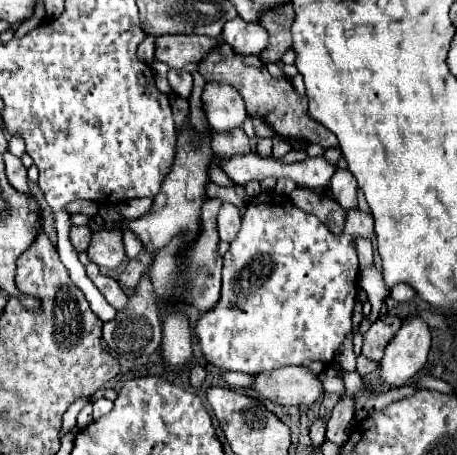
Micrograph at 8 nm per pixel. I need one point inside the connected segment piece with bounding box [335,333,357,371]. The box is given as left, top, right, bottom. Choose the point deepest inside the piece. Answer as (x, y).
(345, 357)

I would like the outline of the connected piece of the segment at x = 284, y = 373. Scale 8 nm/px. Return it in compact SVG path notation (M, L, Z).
M283 367L271 373L257 373L251 389L255 389L257 393L261 393L261 397L271 399L277 405L313 405L323 393L319 377L305 367Z

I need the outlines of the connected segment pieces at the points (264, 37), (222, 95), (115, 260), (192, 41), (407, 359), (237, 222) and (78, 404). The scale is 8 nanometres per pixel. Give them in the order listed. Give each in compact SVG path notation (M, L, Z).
M239 17L227 21L221 37L227 45L231 45L233 53L237 55L259 55L269 41L269 33L265 27L245 23Z
M205 83L201 93L205 115L215 131L231 131L249 117L243 99L231 85Z
M99 229L91 235L89 247L87 247L89 261L97 263L99 267L115 269L125 259L125 249L121 241L119 229Z
M163 35L155 37L155 61L167 63L171 69L197 71L199 61L207 55L217 39L199 35Z
M405 317L399 333L389 341L381 359L383 387L401 387L423 369L431 347L429 325L421 317Z
M223 203L217 215L217 225L219 225L219 237L221 241L231 243L233 237L237 235L239 227L241 227L241 217L239 217L239 209L231 203Z
M77 399L77 401L67 409L67 413L63 415L63 429L61 429L61 433L67 433L71 427L75 427L77 415L79 415L79 411L81 411L87 403L89 403L89 399Z

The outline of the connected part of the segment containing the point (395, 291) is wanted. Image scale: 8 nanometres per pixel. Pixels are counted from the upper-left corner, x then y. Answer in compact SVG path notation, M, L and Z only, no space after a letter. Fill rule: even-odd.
M399 283L399 285L393 285L391 287L391 297L395 299L395 301L409 301L411 297L415 295L415 289L411 289L411 285L403 285L403 283Z

